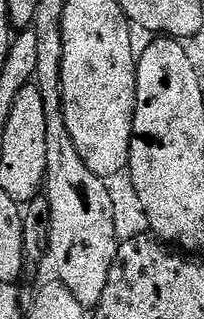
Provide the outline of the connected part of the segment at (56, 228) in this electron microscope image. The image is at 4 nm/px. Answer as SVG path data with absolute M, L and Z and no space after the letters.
M64 104L57 107L53 117L47 117L48 151L45 189L50 205L50 229L48 254L53 255L57 264L62 265L60 280L66 282L69 288L80 295L82 300L96 302L106 289L110 279L110 271L116 265L118 247L121 242L121 231L113 225L114 201L110 197L108 184L104 178L93 173L81 157L81 153L71 139L67 129Z

